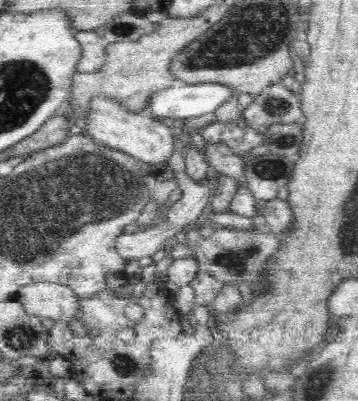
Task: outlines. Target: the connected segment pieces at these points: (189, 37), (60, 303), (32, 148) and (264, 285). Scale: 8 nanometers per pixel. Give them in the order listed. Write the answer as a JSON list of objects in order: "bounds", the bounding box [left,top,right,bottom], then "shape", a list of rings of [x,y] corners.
[{"bounds":[70,3,230,117],"shape":[[[226,3],[212,4],[206,8],[202,14],[194,15],[190,18],[168,17],[156,25],[154,32],[141,36],[138,40],[128,40],[118,43],[110,43],[107,45],[108,58],[106,64],[100,70],[93,73],[77,72],[73,76],[73,90],[70,98],[72,105],[75,105],[75,112],[78,117],[86,114],[86,102],[99,94],[100,96],[115,96],[124,104],[128,105],[128,109],[134,112],[147,112],[150,108],[149,104],[154,95],[158,91],[172,86],[172,84],[180,84],[179,78],[169,69],[169,66],[180,56],[193,42],[199,38],[201,34],[209,31],[217,22],[220,22],[230,6]]]},{"bounds":[13,280,79,321],"shape":[[[32,280],[18,286],[13,299],[26,313],[54,321],[74,317],[79,308],[70,287],[48,280]]]},{"bounds":[5,116,70,158],"shape":[[[54,116],[46,121],[34,134],[20,140],[10,148],[5,148],[6,158],[26,156],[38,150],[44,150],[54,144],[63,142],[70,133],[70,120],[66,116]]]},{"bounds":[186,228,281,300],"shape":[[[188,228],[186,230],[188,245],[197,255],[199,271],[208,272],[212,277],[238,288],[240,284],[246,284],[254,294],[256,300],[262,298],[264,292],[270,290],[270,276],[273,276],[272,262],[279,253],[281,240],[276,233],[260,233],[257,230],[243,231],[228,228],[215,230],[207,240],[201,237],[199,231]]]}]

